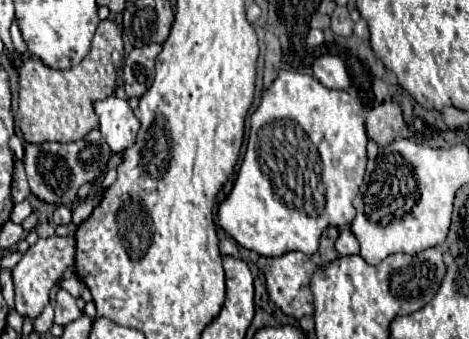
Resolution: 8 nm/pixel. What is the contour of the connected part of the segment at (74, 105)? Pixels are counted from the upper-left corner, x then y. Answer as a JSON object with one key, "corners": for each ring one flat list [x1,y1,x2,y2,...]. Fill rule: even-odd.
{"corners":[[101,21,97,27,97,33,91,43,91,51,87,57,71,67,69,71,55,71,39,61,27,59,23,61,23,67,19,69,19,127,23,131,25,141,29,143,45,143,45,141,59,141,69,143,83,139,89,131,99,127,99,117,93,111,93,103,107,98,114,93,117,81,117,69,123,65,123,40,122,32,117,29,113,21]]}

